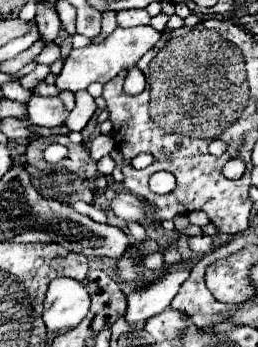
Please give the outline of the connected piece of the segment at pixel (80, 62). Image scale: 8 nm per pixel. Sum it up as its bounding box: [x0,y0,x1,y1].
[57,26,161,92]

